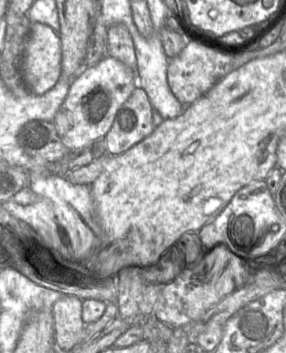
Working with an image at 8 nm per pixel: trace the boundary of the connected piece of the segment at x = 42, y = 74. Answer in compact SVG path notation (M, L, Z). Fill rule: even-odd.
M31 22L20 70L27 90L42 95L61 75L61 39L50 26Z

